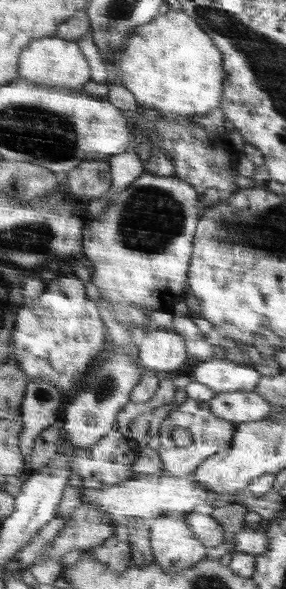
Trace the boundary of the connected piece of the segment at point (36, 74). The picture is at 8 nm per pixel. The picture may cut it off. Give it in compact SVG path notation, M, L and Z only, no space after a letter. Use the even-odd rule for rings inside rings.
M53 36L37 40L23 52L21 60L21 74L37 84L46 85L47 87L59 87L84 92L85 84L93 80L93 70L91 64L81 50L77 41L67 40L63 37Z

